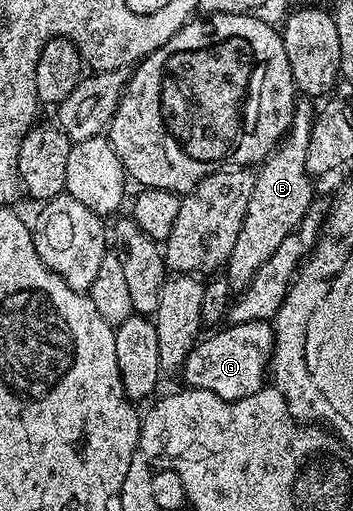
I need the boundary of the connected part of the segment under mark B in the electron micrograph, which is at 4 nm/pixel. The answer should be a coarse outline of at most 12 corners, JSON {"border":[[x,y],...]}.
{"border":[[314,106],[260,162],[229,284],[247,288],[314,204]]}

